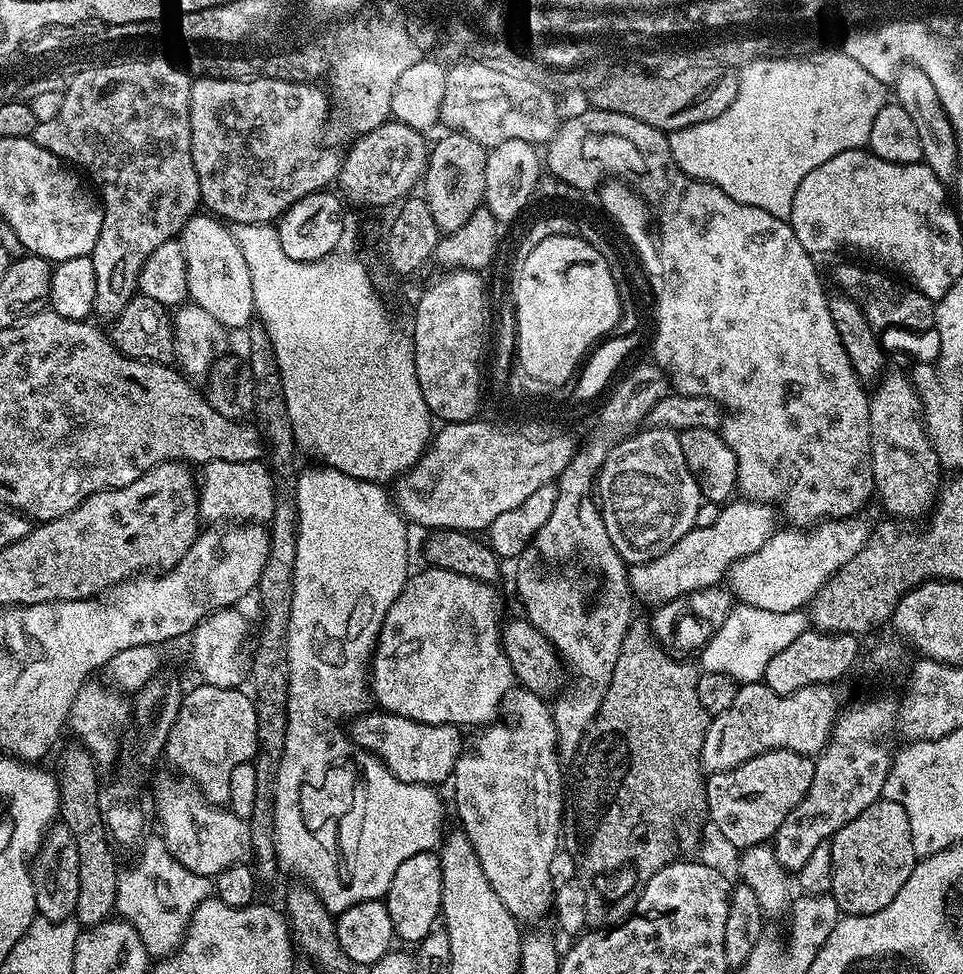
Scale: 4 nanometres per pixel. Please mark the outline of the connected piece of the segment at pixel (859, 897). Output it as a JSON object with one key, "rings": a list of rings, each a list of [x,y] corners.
{"rings":[[[875,800],[858,818],[846,822],[830,841],[832,849],[832,890],[841,913],[869,916],[894,902],[898,890],[906,886],[906,878],[917,862],[917,841],[910,830],[906,810],[898,802]]]}

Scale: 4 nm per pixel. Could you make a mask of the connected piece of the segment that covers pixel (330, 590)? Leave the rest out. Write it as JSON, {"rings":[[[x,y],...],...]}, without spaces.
{"rings":[[[327,466],[308,468],[299,473],[294,480],[296,497],[296,515],[298,527],[296,529],[296,565],[294,566],[294,586],[303,589],[304,584],[312,588],[312,592],[301,591],[298,596],[298,610],[290,614],[290,630],[288,631],[288,661],[290,662],[290,690],[288,691],[288,737],[302,738],[302,728],[306,728],[318,716],[326,716],[330,722],[336,718],[355,718],[369,711],[370,708],[370,661],[372,653],[376,651],[376,640],[384,628],[384,619],[390,606],[402,594],[405,584],[410,579],[408,572],[408,536],[404,532],[395,532],[392,528],[405,527],[406,521],[400,515],[389,489],[384,484],[375,484],[369,480],[350,478],[350,474],[342,474],[342,470]]]}

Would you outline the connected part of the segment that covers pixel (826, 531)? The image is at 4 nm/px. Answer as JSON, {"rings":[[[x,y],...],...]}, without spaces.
{"rings":[[[859,515],[843,520],[826,520],[807,530],[785,527],[773,536],[754,554],[746,554],[728,569],[727,587],[739,603],[758,606],[758,610],[778,610],[779,612],[798,612],[811,604],[812,599],[826,586],[834,573],[846,566],[858,550],[864,548],[870,535],[870,524]]]}

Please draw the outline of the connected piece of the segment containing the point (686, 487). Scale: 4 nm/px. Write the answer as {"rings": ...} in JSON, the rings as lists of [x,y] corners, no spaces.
{"rings":[[[655,426],[645,427],[645,432],[641,430],[633,431],[631,434],[625,435],[624,439],[617,442],[610,450],[610,454],[606,458],[606,462],[600,467],[598,477],[598,503],[600,511],[604,513],[604,521],[606,522],[606,534],[610,534],[610,542],[614,542],[614,550],[618,550],[618,554],[624,560],[625,564],[631,566],[634,564],[645,564],[654,558],[658,558],[663,552],[668,551],[672,545],[676,544],[684,537],[691,528],[696,527],[696,519],[698,518],[698,510],[702,503],[700,495],[700,487],[694,478],[694,474],[690,470],[690,466],[686,466],[686,454],[682,454],[682,442],[679,435],[669,430],[669,428],[657,428]]]}

